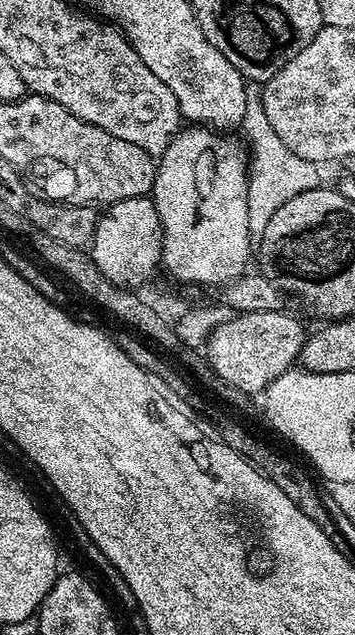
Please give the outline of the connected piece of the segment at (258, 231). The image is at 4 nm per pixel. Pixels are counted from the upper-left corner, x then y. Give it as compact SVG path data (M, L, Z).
M247 96L240 129L246 132L245 144L248 146L248 231L251 242L257 243L261 241L264 227L268 227L272 215L276 215L288 199L296 199L296 195L304 191L319 188L320 169L317 164L302 159L284 145L265 118L264 107L257 96Z

